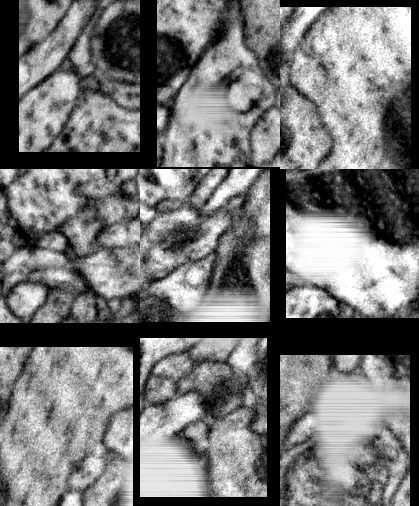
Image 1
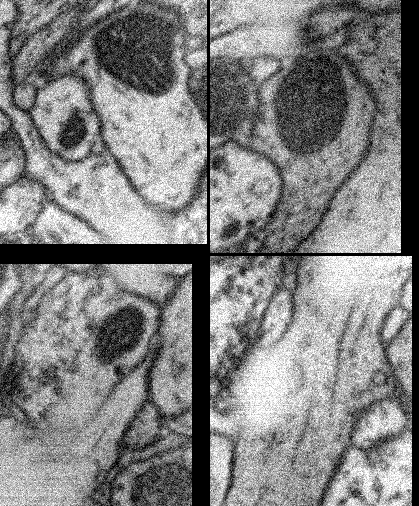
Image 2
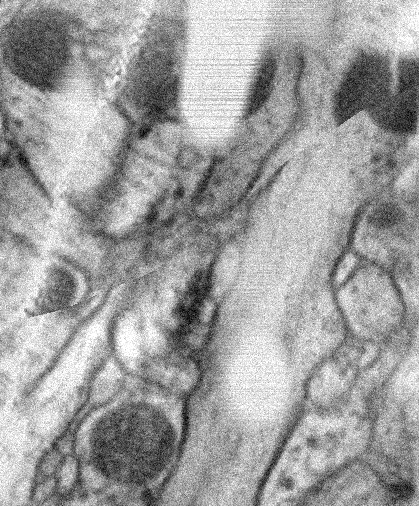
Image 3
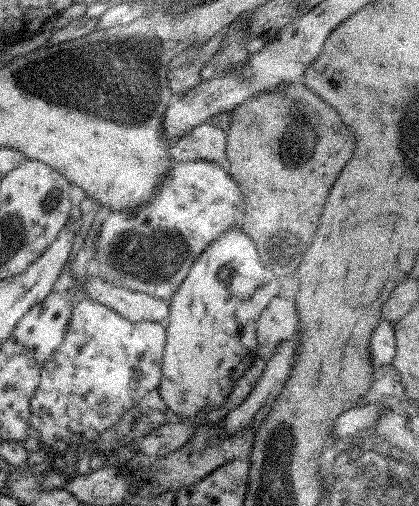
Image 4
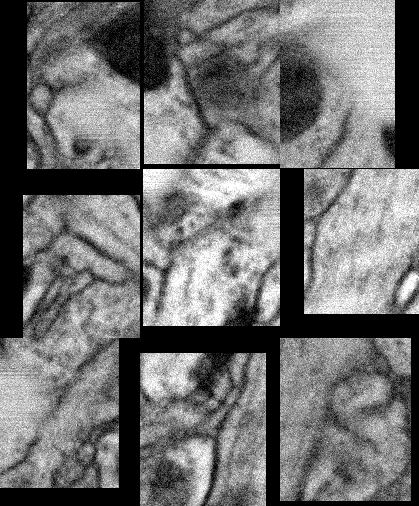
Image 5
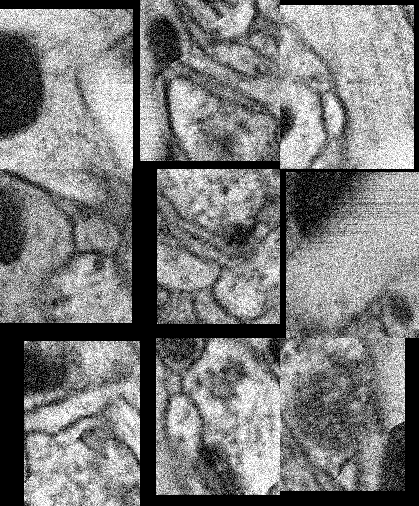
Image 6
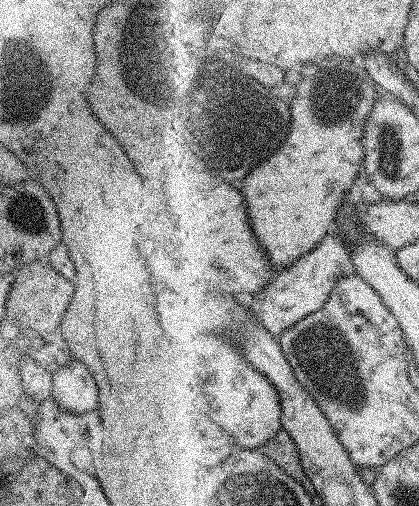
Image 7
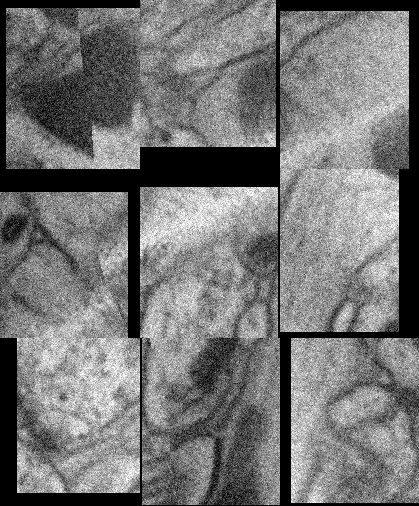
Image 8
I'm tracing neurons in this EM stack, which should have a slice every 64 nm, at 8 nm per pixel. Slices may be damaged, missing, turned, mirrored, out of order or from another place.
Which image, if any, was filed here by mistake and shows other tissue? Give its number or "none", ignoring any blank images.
none

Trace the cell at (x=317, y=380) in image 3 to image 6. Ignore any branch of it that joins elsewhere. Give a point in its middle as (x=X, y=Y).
(x=347, y=346)

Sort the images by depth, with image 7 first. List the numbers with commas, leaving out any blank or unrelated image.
7, 3, 2, 5, 8, 6, 4, 1

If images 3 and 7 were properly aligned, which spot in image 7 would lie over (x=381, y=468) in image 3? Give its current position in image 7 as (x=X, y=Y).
(x=18, y=463)

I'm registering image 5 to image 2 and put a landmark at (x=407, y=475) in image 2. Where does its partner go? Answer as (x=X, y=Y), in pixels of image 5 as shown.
(x=394, y=454)

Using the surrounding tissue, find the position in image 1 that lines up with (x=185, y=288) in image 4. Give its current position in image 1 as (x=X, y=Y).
(x=183, y=96)

